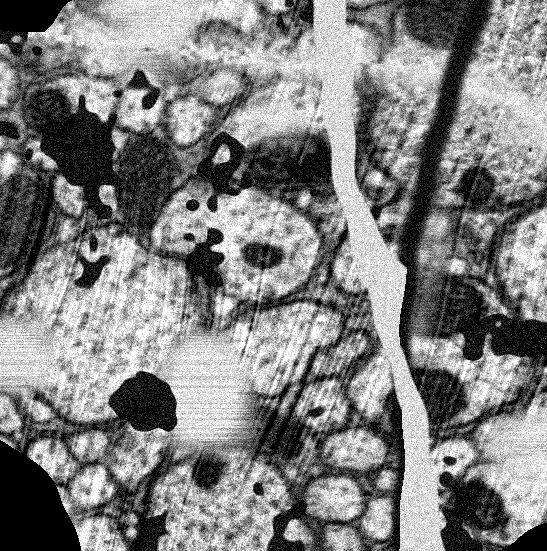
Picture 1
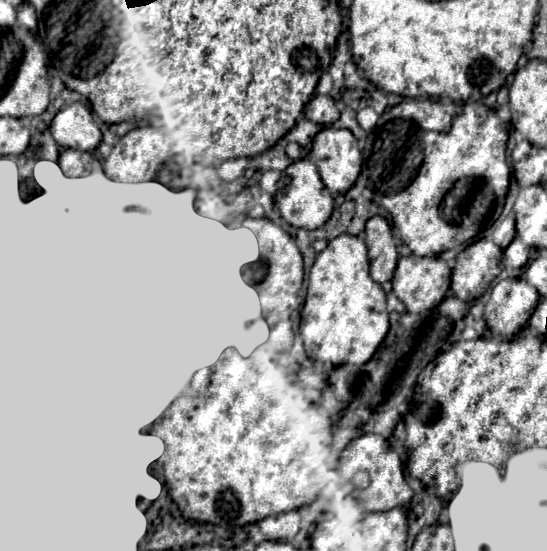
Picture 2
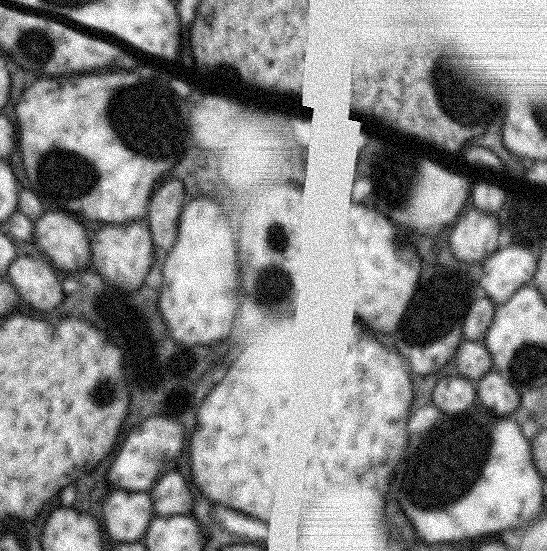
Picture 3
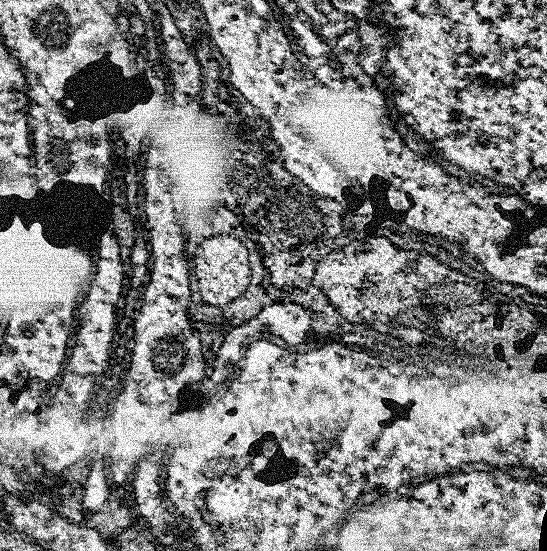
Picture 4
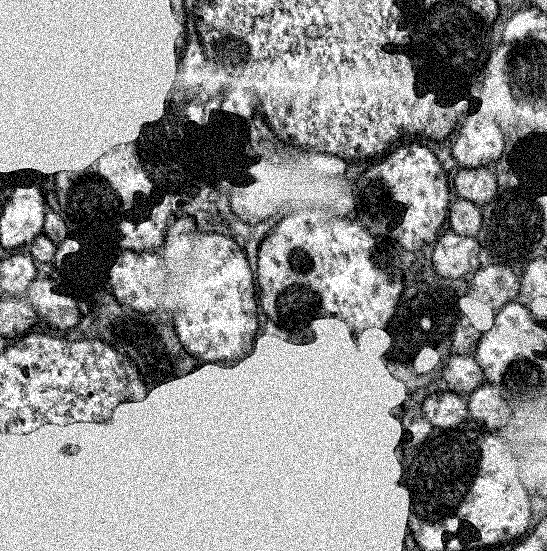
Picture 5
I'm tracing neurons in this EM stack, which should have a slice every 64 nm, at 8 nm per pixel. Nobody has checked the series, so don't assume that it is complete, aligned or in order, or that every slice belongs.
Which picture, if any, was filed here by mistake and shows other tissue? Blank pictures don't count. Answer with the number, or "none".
4

